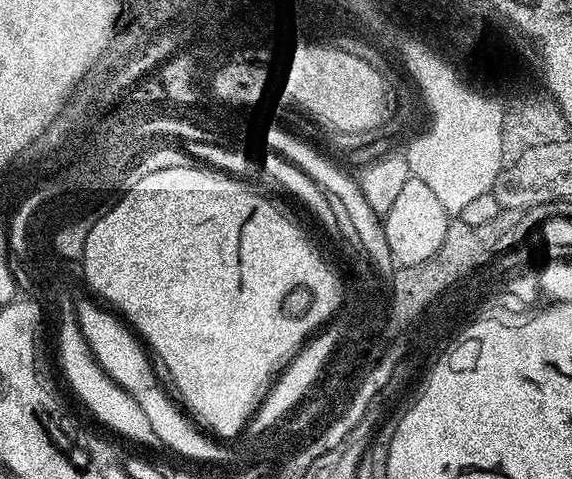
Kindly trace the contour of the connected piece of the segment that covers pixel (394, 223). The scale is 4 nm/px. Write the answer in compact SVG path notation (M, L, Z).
M411 176L384 216L388 248L395 263L406 266L429 260L444 243L447 223L448 215L444 204L440 204L439 198L429 190L428 184L424 184L424 180Z

